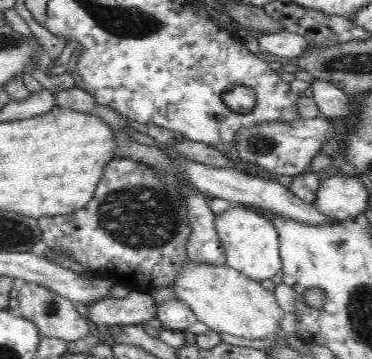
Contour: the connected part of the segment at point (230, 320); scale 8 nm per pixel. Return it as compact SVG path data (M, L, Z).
M189 260L184 268L177 273L177 278L174 278L171 287L175 298L189 307L197 317L197 321L205 323L212 331L230 333L230 335L244 337L244 339L277 337L278 333L282 331L280 319L282 319L284 311L276 302L274 292L262 288L260 282L247 278L238 270L227 265L209 265L208 263L196 263Z

